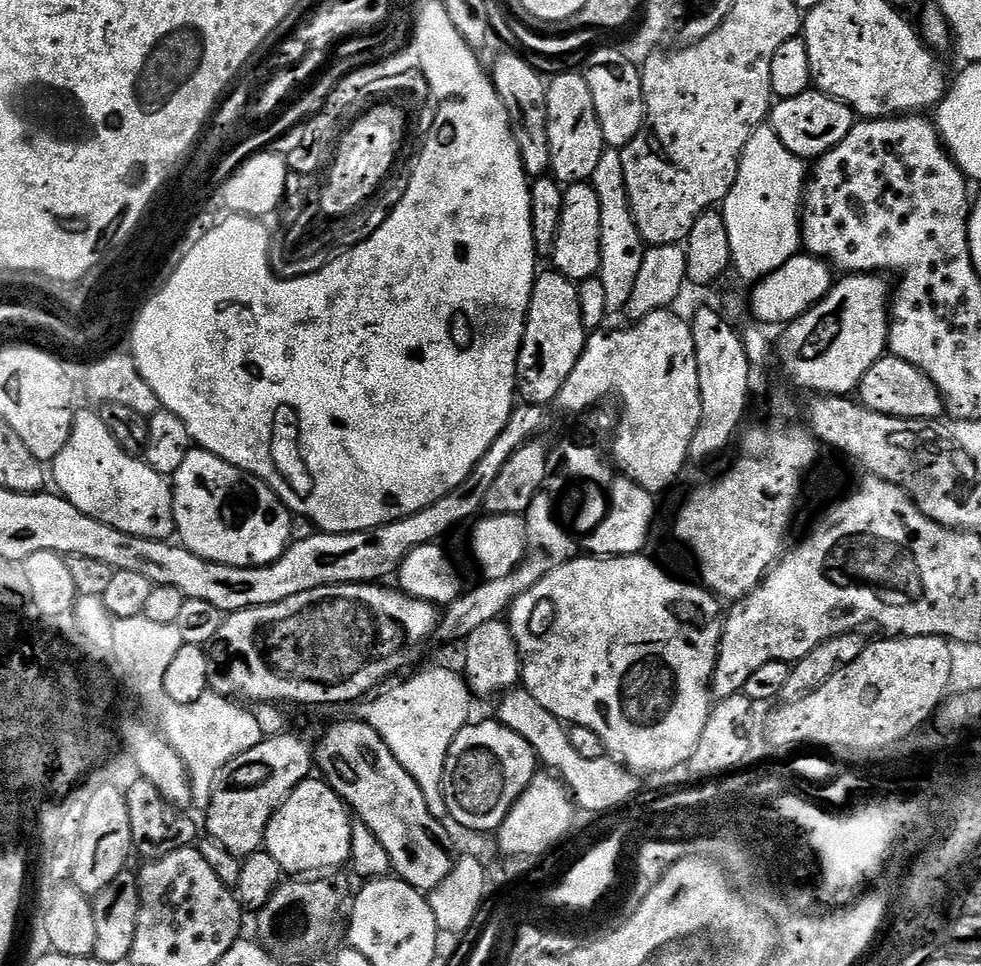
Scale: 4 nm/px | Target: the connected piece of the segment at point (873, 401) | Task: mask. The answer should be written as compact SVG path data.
M891 354L881 356L878 362L874 362L874 366L870 366L870 370L866 370L858 389L858 400L872 412L899 420L932 422L936 415L944 412L944 400L932 380L914 366L910 366L910 362Z

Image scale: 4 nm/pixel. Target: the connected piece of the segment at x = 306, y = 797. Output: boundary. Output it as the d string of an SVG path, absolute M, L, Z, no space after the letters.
M309 778L302 781L288 795L286 802L282 802L280 809L270 818L264 835L264 848L270 854L270 858L278 862L280 871L284 874L324 874L329 870L340 870L343 864L345 867L352 859L350 838L353 823L353 817L344 799L323 779Z

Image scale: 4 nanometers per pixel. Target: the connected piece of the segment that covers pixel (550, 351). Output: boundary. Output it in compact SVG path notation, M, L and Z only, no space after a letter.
M555 270L541 271L534 282L534 290L530 298L530 310L526 318L526 330L522 338L522 346L518 354L516 367L516 386L518 396L523 403L537 406L548 406L566 386L566 378L570 378L570 370L578 366L578 358L584 352L586 329L582 322L582 306L578 306L578 287L567 280L563 274Z

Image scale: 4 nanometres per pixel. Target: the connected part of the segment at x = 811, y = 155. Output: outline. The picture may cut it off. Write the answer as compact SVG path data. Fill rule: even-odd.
M809 90L785 100L777 99L770 113L770 126L774 134L778 134L782 146L786 146L786 150L805 162L815 162L834 150L834 146L838 146L838 142L850 134L857 120L858 117L850 106L819 90Z

